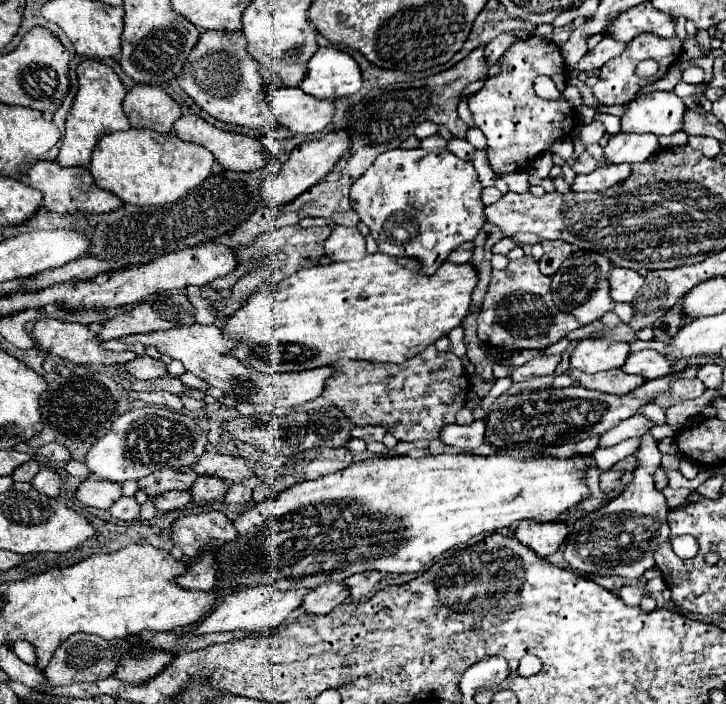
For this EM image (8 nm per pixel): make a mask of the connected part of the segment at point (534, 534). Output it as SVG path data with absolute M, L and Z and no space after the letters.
M522 520L516 532L516 540L524 542L538 556L546 558L554 554L566 540L568 528L564 522L544 522L544 520Z

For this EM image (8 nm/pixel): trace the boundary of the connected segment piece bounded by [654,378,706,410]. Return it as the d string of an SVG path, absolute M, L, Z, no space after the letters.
M692 378L692 380L676 380L676 382L672 384L672 388L670 388L668 392L658 394L658 396L654 398L654 402L656 402L660 408L666 410L666 408L670 408L670 406L674 406L674 404L678 404L678 402L682 402L682 400L692 400L692 398L702 396L704 390L706 390L704 384L702 384L700 380L696 380L696 378Z

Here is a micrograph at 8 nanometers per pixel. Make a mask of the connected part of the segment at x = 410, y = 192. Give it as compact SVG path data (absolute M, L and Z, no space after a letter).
M394 148L380 154L354 182L350 204L370 228L380 252L416 258L422 262L420 274L432 276L450 252L474 240L486 222L480 194L482 184L472 162L464 162L448 150L428 152L416 160L416 150Z

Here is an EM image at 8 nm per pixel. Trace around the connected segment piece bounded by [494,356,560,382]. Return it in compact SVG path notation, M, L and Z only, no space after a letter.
M540 356L540 358L532 358L520 368L508 368L504 364L494 364L494 376L510 378L512 382L522 382L522 380L530 380L536 376L554 374L558 362L560 362L560 356Z

